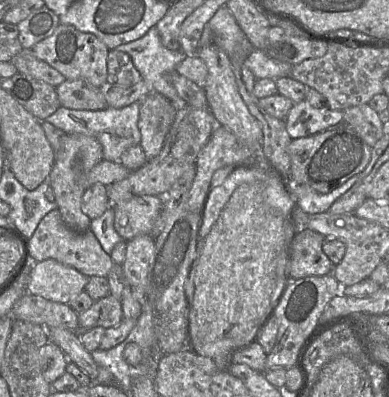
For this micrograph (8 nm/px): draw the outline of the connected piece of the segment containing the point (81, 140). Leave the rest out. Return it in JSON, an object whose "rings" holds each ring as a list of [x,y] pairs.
{"rings":[[[66,134],[55,154],[54,166],[49,175],[50,185],[54,190],[61,218],[73,231],[82,233],[90,229],[91,219],[82,210],[82,197],[86,191],[90,171],[102,160],[103,150],[100,142],[94,137],[83,134]]]}

